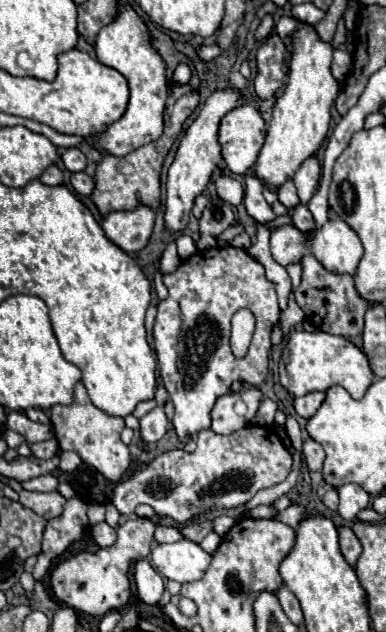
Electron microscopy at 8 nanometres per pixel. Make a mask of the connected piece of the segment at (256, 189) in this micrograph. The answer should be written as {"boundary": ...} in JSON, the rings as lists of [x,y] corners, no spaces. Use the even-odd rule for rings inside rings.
{"boundary":[[[250,169],[246,173],[246,195],[244,195],[244,205],[250,217],[258,219],[260,223],[270,223],[276,219],[272,207],[266,203],[264,195],[262,195],[262,181],[254,175],[254,171]]]}

